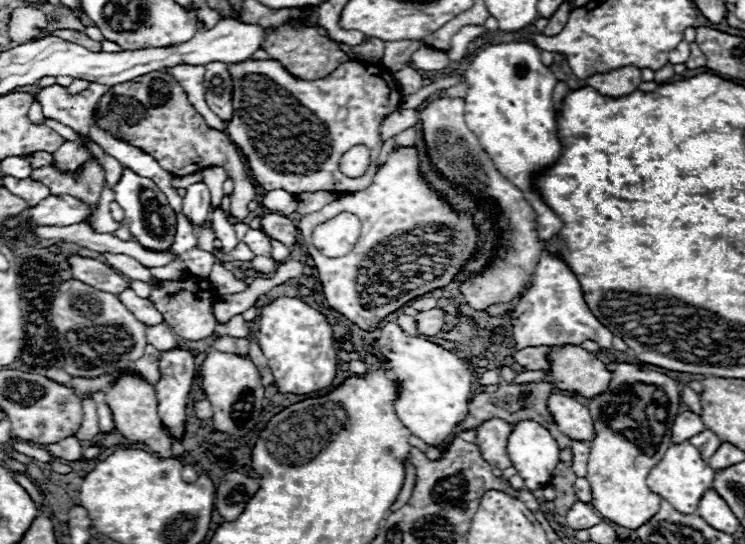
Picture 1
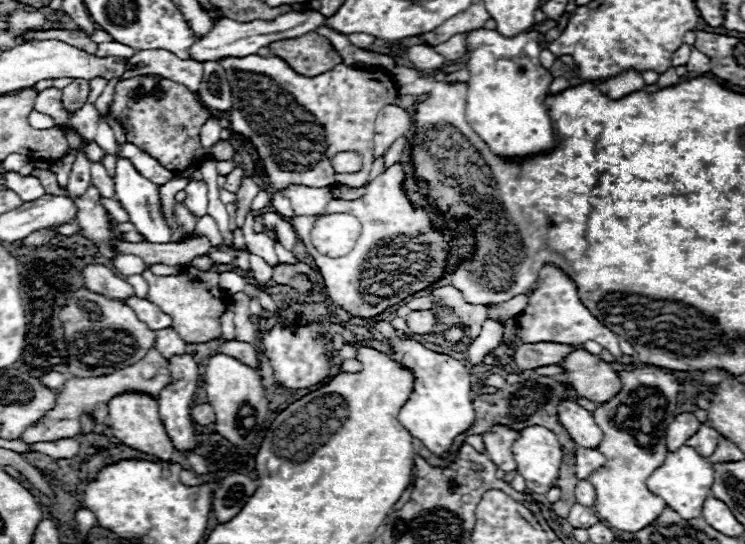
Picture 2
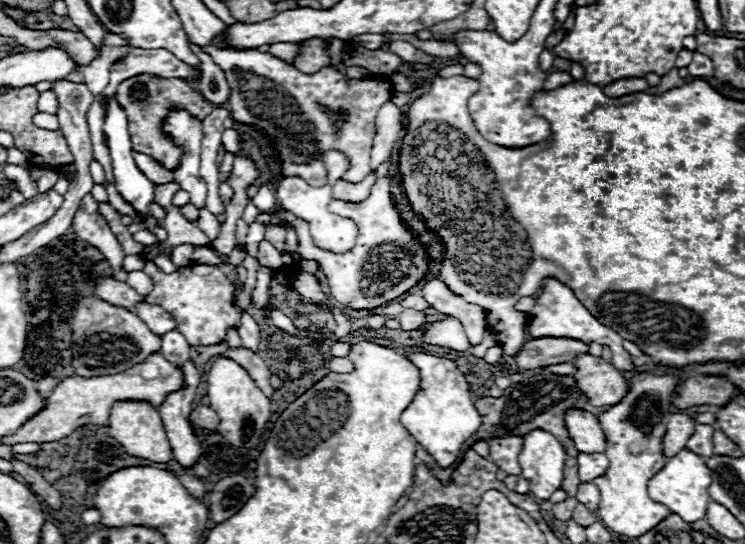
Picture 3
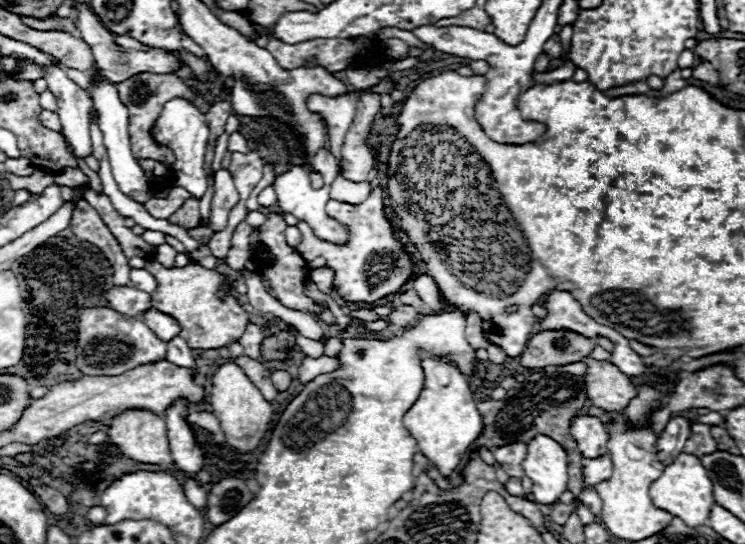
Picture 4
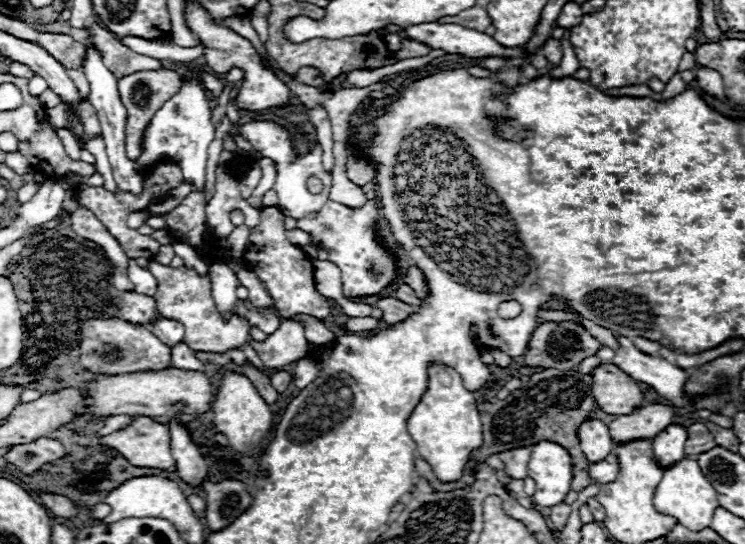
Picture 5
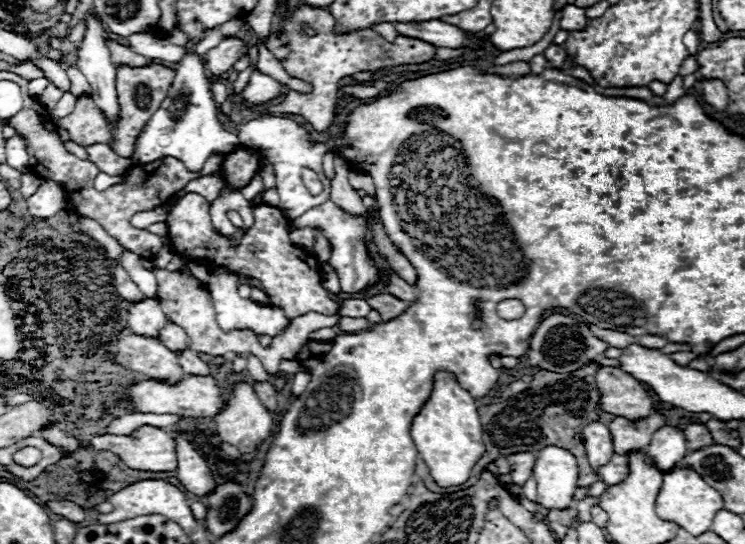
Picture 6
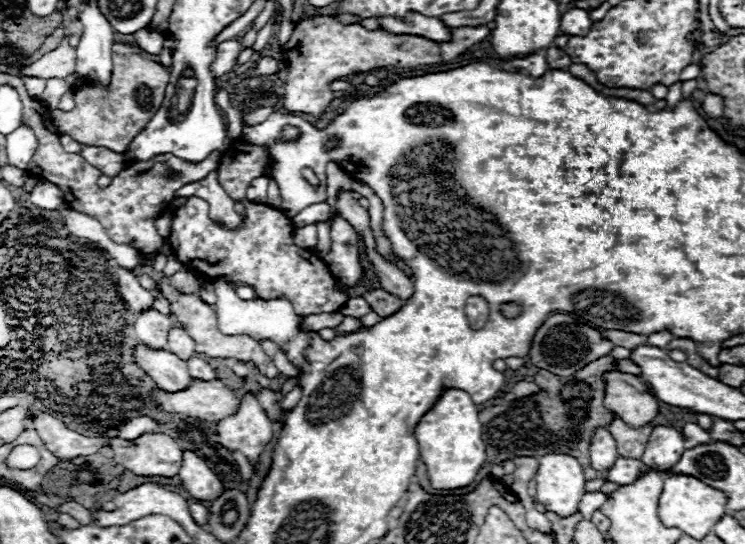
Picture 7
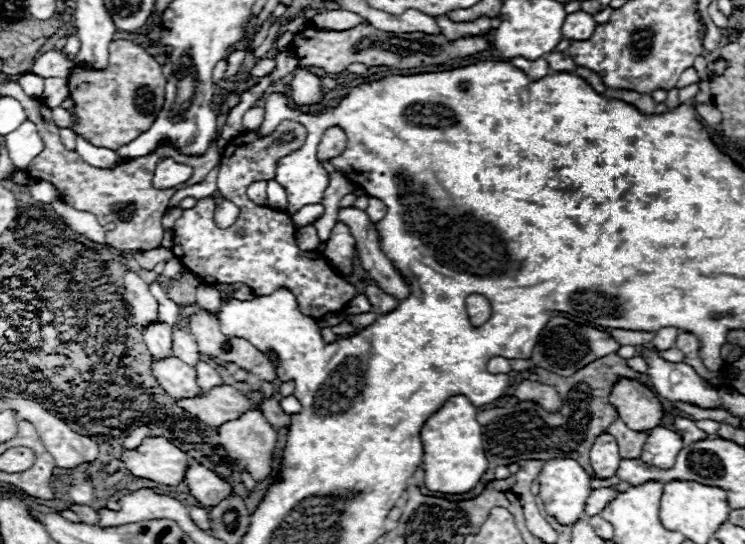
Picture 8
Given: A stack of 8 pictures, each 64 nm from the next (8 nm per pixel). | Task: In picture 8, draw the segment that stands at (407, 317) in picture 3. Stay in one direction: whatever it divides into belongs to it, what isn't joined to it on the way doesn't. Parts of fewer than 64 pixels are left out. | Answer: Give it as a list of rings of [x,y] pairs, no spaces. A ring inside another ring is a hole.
[[[372,284],[372,286],[366,286],[366,288],[364,288],[364,294],[368,296],[374,314],[386,314],[386,312],[390,312],[390,310],[394,310],[394,308],[398,306],[398,300],[396,300],[394,296],[386,294],[384,290],[380,290],[380,288],[374,286],[374,284]]]

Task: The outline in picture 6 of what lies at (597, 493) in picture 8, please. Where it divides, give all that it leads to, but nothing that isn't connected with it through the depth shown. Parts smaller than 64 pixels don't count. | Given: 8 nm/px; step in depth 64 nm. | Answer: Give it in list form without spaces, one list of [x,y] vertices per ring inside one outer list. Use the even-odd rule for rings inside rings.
[[[586,496],[586,498],[576,502],[576,510],[580,514],[580,522],[588,522],[590,520],[590,510],[596,504],[600,504],[600,498],[594,498],[594,496]]]

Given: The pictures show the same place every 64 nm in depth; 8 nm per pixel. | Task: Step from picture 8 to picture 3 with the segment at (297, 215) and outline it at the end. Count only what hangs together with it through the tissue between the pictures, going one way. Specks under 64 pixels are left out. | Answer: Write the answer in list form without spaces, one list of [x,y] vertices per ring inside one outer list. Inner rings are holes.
[[[388,176],[376,180],[366,200],[356,202],[356,204],[330,200],[328,210],[338,216],[350,218],[358,226],[356,244],[352,250],[344,254],[334,254],[334,252],[318,248],[310,236],[306,220],[296,218],[292,226],[296,228],[296,234],[298,234],[296,252],[300,252],[300,258],[314,258],[320,262],[322,272],[326,274],[326,280],[330,286],[330,296],[336,302],[356,308],[356,310],[362,310],[362,308],[370,310],[392,298],[402,296],[404,292],[408,292],[408,288],[412,288],[418,280],[424,278],[426,268],[430,264],[426,248],[412,240],[410,230],[404,226],[400,214],[394,210],[394,202],[388,190]]]

